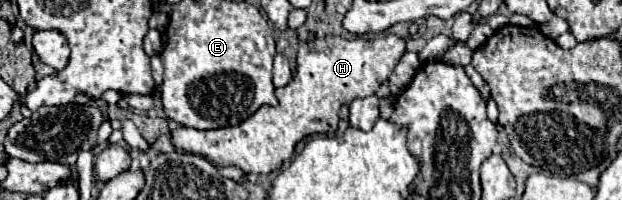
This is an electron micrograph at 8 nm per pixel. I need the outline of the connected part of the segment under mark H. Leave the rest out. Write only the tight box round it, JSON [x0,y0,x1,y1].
[173,33,405,173]

